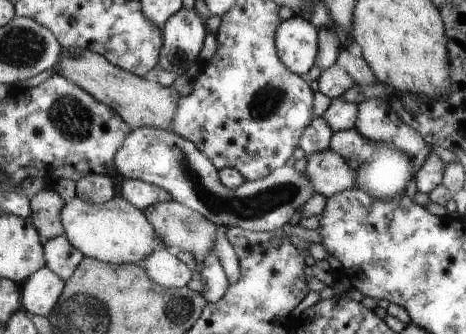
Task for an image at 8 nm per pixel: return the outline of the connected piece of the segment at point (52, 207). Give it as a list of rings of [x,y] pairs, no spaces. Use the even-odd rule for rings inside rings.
[[[45,188],[33,196],[33,215],[29,219],[41,231],[43,240],[51,240],[65,233],[64,223],[61,221],[64,207],[64,200],[53,188]]]

